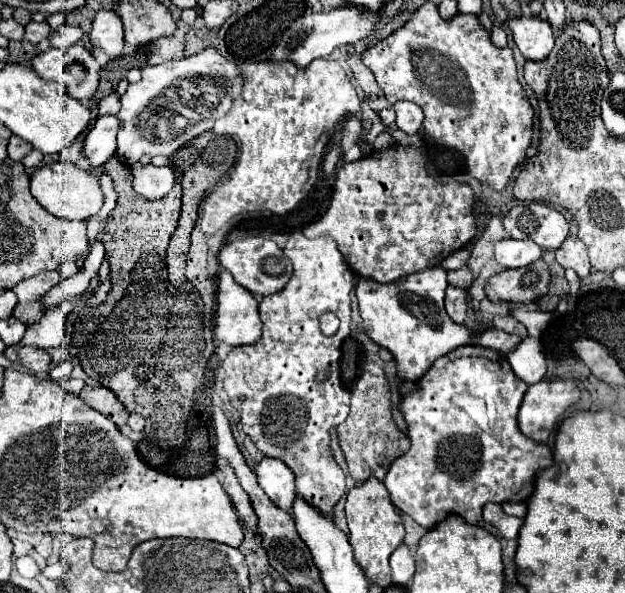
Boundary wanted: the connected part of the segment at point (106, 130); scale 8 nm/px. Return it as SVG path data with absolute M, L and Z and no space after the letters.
M103 115L97 119L95 127L89 131L83 145L83 155L91 161L91 167L99 167L115 155L117 131L119 131L117 115Z

